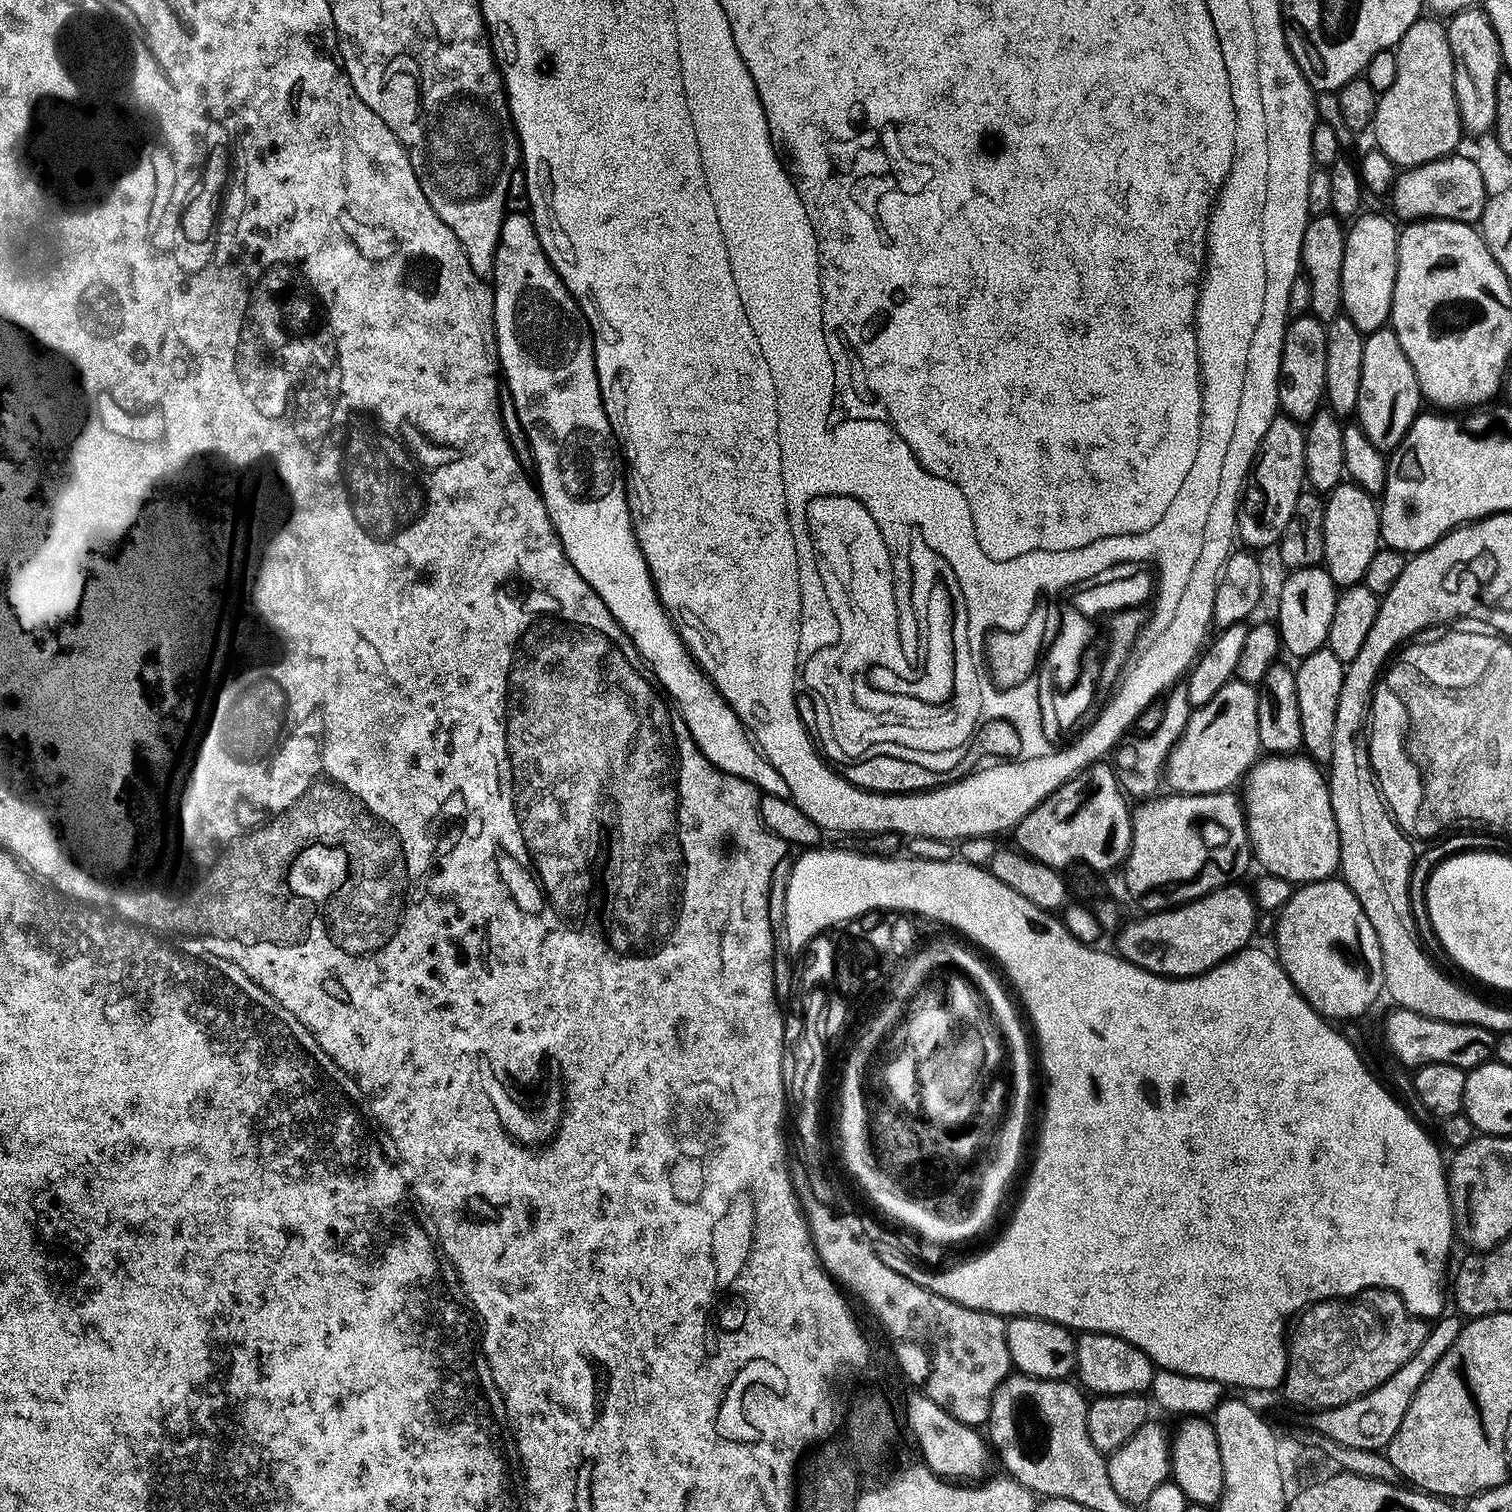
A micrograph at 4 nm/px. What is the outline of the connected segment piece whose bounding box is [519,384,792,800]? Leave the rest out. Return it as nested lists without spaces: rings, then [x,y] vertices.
[[[532,384],[532,388],[536,388],[536,392],[532,392],[532,416],[524,416],[519,427],[528,435],[528,444],[532,447],[536,468],[540,471],[538,491],[543,507],[548,510],[548,516],[560,535],[560,543],[564,545],[570,562],[578,570],[578,574],[582,574],[582,578],[586,578],[588,585],[599,594],[602,602],[606,602],[610,614],[614,614],[622,630],[632,639],[634,646],[659,680],[660,687],[674,701],[694,742],[702,750],[702,754],[706,754],[709,762],[726,774],[750,782],[760,789],[764,796],[791,800],[790,786],[786,786],[786,778],[782,778],[782,774],[778,774],[778,770],[770,766],[768,759],[748,735],[742,721],[714,687],[712,679],[696,663],[656,592],[656,584],[640,549],[640,541],[632,529],[626,472],[619,449],[615,446],[611,416],[607,411],[603,412],[602,416],[600,412],[592,412],[592,416],[588,416],[588,404],[580,404],[580,412],[576,412],[572,404],[552,404],[552,408],[548,408],[548,400],[552,400],[552,396],[544,396],[544,384]]]

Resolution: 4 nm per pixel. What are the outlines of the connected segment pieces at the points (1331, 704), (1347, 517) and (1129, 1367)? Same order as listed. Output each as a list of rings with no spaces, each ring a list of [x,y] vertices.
[[[1322,647],[1314,654],[1303,657],[1299,661],[1300,668],[1295,669],[1298,682],[1298,706],[1302,710],[1302,738],[1304,752],[1321,766],[1331,765],[1334,758],[1334,729],[1338,726],[1338,702],[1344,693],[1344,674],[1346,666],[1338,662],[1338,657],[1328,648]]]
[[[1345,482],[1331,493],[1326,500],[1326,554],[1324,564],[1337,589],[1354,588],[1365,583],[1367,571],[1374,556],[1382,549],[1380,535],[1380,509],[1375,495],[1364,491],[1355,482]]]
[[[1086,1332],[1077,1339],[1076,1372],[1080,1376],[1079,1383],[1093,1397],[1142,1396],[1151,1393],[1157,1371],[1156,1365],[1145,1352],[1122,1338],[1101,1332]]]

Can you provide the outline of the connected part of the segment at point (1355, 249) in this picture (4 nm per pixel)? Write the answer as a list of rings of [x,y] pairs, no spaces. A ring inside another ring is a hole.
[[[1361,215],[1352,229],[1347,229],[1342,266],[1343,311],[1365,334],[1385,327],[1392,319],[1394,290],[1398,282],[1400,232],[1384,216]]]

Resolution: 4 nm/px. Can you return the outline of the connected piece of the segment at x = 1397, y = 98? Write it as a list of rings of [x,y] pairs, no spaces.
[[[1432,19],[1417,20],[1401,38],[1395,49],[1397,80],[1388,92],[1379,97],[1376,110],[1375,147],[1400,170],[1426,166],[1451,157],[1466,136],[1456,101],[1456,67],[1448,29],[1443,19]]]

